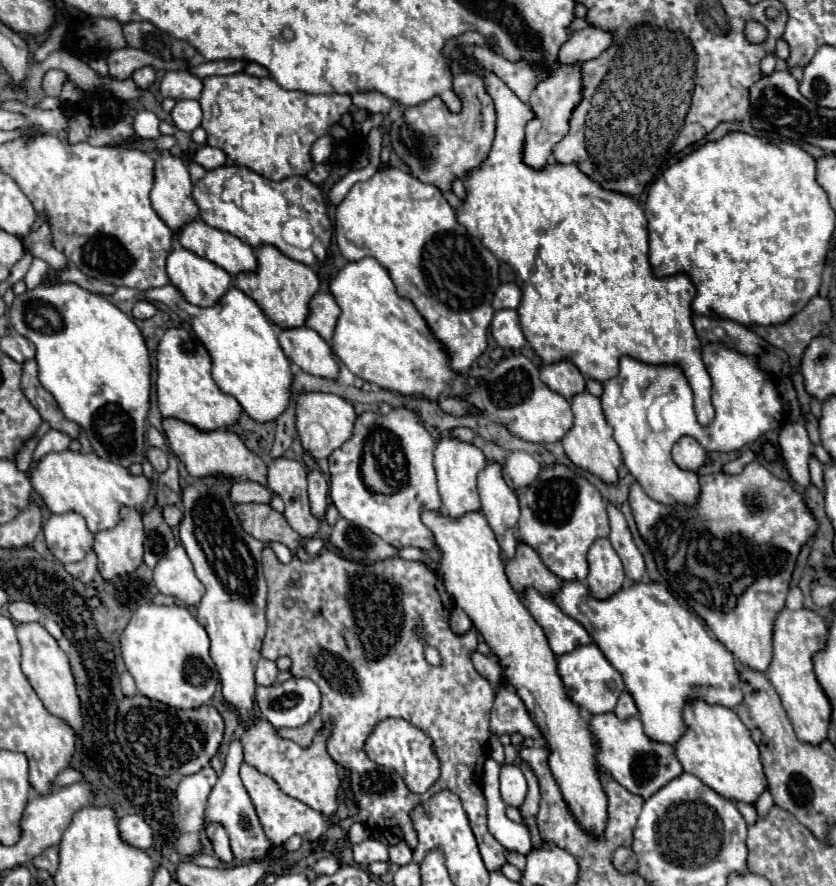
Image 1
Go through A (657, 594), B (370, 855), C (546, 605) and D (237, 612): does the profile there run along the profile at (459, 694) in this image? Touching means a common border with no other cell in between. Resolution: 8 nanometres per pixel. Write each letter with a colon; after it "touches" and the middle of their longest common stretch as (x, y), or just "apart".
A: apart
B: touches (377, 829)
C: apart
D: touches (266, 597)

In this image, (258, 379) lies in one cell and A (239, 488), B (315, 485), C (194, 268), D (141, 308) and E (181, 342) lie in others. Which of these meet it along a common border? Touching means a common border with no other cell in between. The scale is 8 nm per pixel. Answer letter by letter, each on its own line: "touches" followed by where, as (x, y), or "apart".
A: apart
B: apart
C: touches (194, 303)
D: touches (146, 299)
E: touches (210, 368)

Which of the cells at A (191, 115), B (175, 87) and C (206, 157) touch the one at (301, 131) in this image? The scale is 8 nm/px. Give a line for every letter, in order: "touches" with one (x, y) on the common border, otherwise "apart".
A: touches (201, 111)
B: touches (201, 90)
C: touches (220, 148)

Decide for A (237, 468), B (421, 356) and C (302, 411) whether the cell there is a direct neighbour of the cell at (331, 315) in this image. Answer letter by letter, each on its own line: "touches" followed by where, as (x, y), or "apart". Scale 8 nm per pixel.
A: apart
B: touches (337, 316)
C: apart

